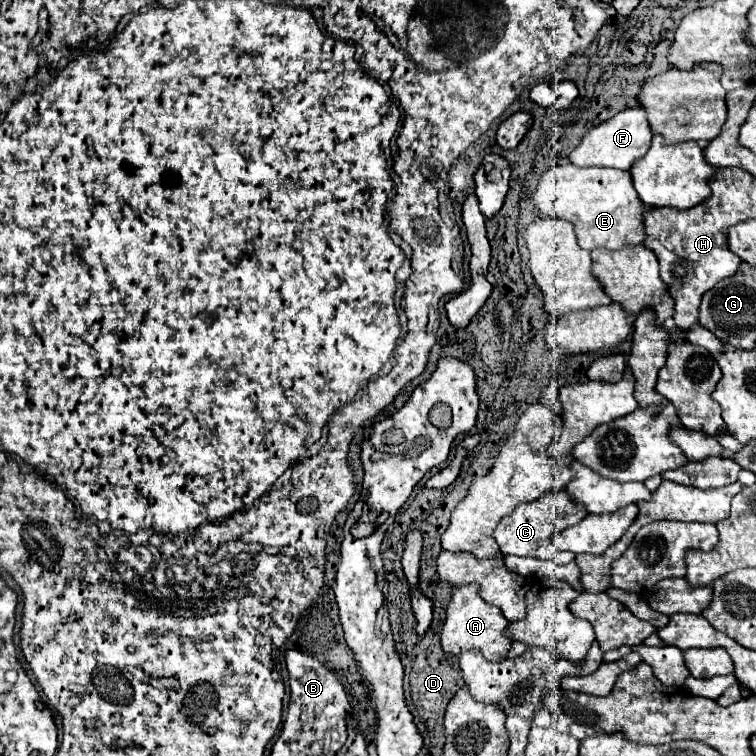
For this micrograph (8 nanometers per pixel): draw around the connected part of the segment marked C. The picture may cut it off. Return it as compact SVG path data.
M567 490L559 492L547 492L545 496L533 500L533 502L523 502L519 504L511 514L501 518L499 526L493 532L495 542L499 544L499 550L503 554L515 554L515 556L533 556L533 558L543 558L551 560L555 564L569 564L575 556L571 552L563 552L555 546L553 534L565 530L567 526L577 524L585 516L585 508L579 506L577 502L571 500Z

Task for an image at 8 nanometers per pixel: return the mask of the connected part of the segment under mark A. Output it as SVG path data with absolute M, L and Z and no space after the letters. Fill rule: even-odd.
M479 584L459 586L451 596L451 602L447 604L445 614L447 614L447 620L441 628L441 646L447 654L461 654L465 650L477 648L491 662L501 662L507 658L507 652L513 644L513 640L507 636L509 622L499 612L499 608L487 604L479 596Z

